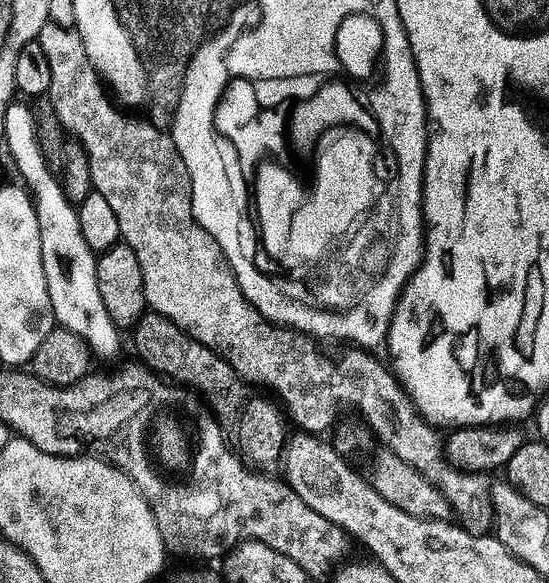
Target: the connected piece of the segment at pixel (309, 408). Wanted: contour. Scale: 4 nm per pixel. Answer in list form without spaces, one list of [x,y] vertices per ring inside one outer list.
[[[48,23],[38,35],[36,42],[44,46],[44,55],[52,65],[52,86],[48,99],[56,110],[56,118],[60,118],[67,133],[84,146],[92,166],[95,193],[103,195],[105,201],[112,206],[119,222],[121,239],[132,250],[136,250],[136,258],[140,258],[140,270],[144,270],[147,305],[176,326],[180,326],[184,334],[208,346],[208,350],[212,350],[220,359],[226,360],[247,385],[255,384],[258,388],[267,388],[268,391],[275,392],[270,394],[280,401],[293,425],[295,422],[299,427],[297,429],[307,435],[325,435],[341,423],[345,410],[360,409],[361,419],[379,442],[381,440],[382,446],[396,454],[401,461],[408,463],[408,466],[412,466],[444,494],[455,519],[466,532],[474,536],[489,535],[495,527],[491,477],[487,473],[465,472],[455,468],[446,459],[443,435],[434,425],[430,425],[418,415],[418,408],[412,403],[393,371],[384,362],[383,365],[374,358],[375,355],[371,351],[352,346],[337,360],[330,360],[316,348],[318,346],[310,336],[277,327],[262,317],[242,293],[237,275],[224,250],[209,236],[203,226],[197,224],[193,216],[192,182],[189,180],[184,158],[180,158],[180,150],[173,135],[157,123],[133,120],[121,112],[121,107],[118,109],[114,106],[115,101],[102,77],[98,75],[94,63],[88,58],[84,38],[78,31]]]

